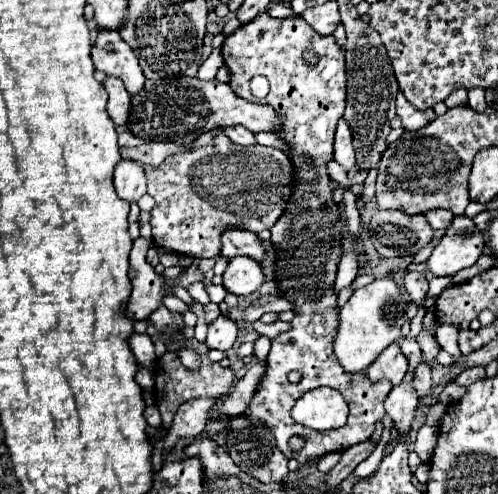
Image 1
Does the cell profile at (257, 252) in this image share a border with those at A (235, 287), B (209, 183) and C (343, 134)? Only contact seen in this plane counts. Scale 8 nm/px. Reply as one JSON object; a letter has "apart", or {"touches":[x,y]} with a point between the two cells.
{"A":{"touches":[245,255]},"B":{"touches":[230,229]},"C":"apart"}

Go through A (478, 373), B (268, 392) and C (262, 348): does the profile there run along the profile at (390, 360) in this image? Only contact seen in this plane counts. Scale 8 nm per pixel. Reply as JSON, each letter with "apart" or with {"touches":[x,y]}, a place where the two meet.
{"A":"apart","B":{"touches":[379,380]},"C":"apart"}

